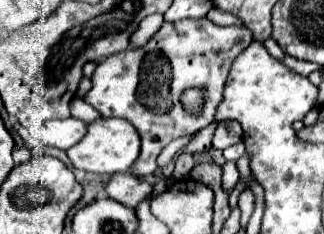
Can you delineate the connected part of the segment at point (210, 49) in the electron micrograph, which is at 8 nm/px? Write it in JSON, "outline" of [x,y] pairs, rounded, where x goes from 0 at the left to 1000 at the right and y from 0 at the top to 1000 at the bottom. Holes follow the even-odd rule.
{"outline":[[[642,77],[568,85],[537,103],[506,94],[444,205],[395,205],[302,265],[284,316],[284,385],[259,410],[259,427],[315,496],[383,504],[426,556],[438,641],[401,718],[414,752],[469,744],[481,726],[481,675],[506,641],[506,624],[519,624],[543,590],[599,581],[660,513],[667,462],[685,436],[704,299],[728,231],[741,231],[772,179],[778,137],[765,120],[691,120],[654,103]],[[605,368],[623,368],[636,385],[636,453],[617,496],[586,496],[568,479],[556,410],[574,376]],[[630,496],[642,504],[642,530],[617,530]]]}

